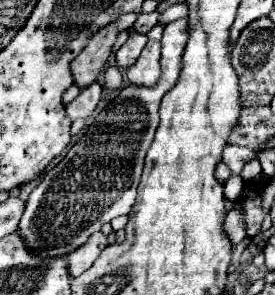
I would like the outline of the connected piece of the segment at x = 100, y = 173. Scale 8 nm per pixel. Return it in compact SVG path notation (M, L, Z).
M176 19L164 27L162 35L162 77L156 87L124 87L120 95L94 119L94 123L80 135L80 139L70 147L64 159L54 165L38 183L38 187L26 199L26 211L20 219L20 233L26 239L28 247L38 255L66 255L80 247L94 231L98 231L104 223L110 223L118 215L128 215L134 199L136 187L140 183L142 165L146 151L154 139L154 131L158 127L158 105L166 91L178 79L180 59L188 41L188 19Z

